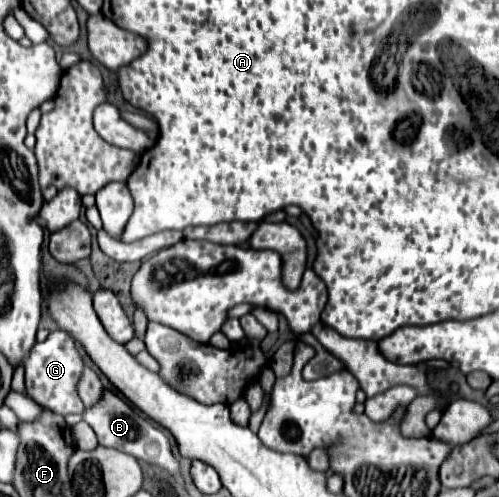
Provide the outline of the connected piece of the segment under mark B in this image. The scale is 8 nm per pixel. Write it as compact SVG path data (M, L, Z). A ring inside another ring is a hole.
M106 390L102 400L96 406L82 412L82 420L92 426L92 430L98 436L98 442L102 446L116 448L120 452L126 452L126 454L130 454L130 456L134 456L138 460L150 462L150 464L158 464L164 470L168 470L172 476L180 478L178 476L180 466L178 466L178 460L172 456L168 436L154 422L150 422L144 414L140 414L138 410L132 410L130 404L122 402L122 398L118 398L114 392Z

